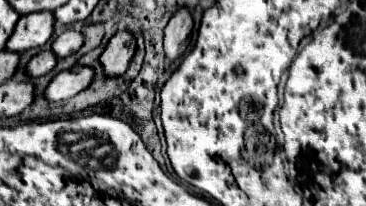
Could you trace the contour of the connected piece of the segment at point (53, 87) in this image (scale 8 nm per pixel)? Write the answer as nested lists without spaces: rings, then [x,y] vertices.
[[[74,66],[66,72],[60,72],[48,82],[48,86],[44,90],[44,100],[54,104],[54,102],[62,102],[66,98],[72,98],[74,94],[78,94],[80,90],[84,90],[90,84],[92,76],[94,76],[94,72],[86,66]]]

